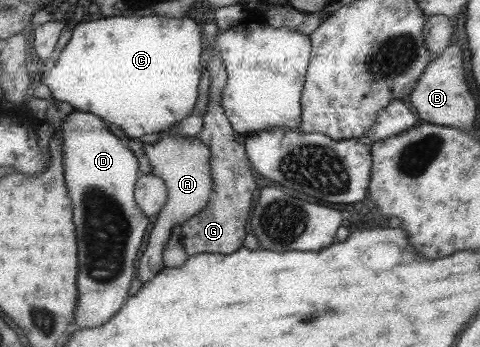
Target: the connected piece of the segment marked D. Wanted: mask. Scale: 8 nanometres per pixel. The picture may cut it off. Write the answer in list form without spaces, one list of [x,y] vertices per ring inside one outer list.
[[[72,111],[60,124],[62,154],[64,154],[64,184],[71,198],[72,213],[76,222],[76,239],[79,239],[79,273],[76,275],[76,303],[71,321],[74,329],[101,327],[115,317],[127,299],[126,291],[134,277],[134,259],[142,243],[148,221],[134,198],[134,187],[140,175],[135,156],[126,149],[126,143],[114,137],[97,115]]]

